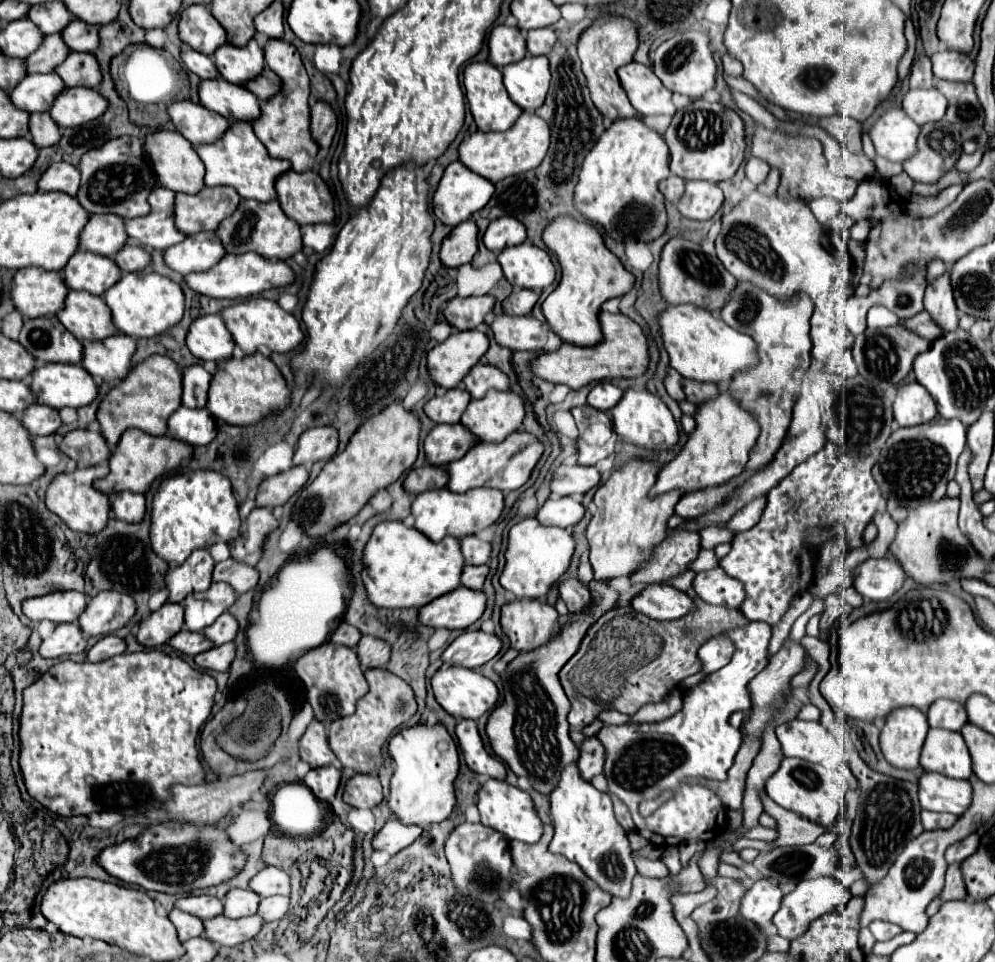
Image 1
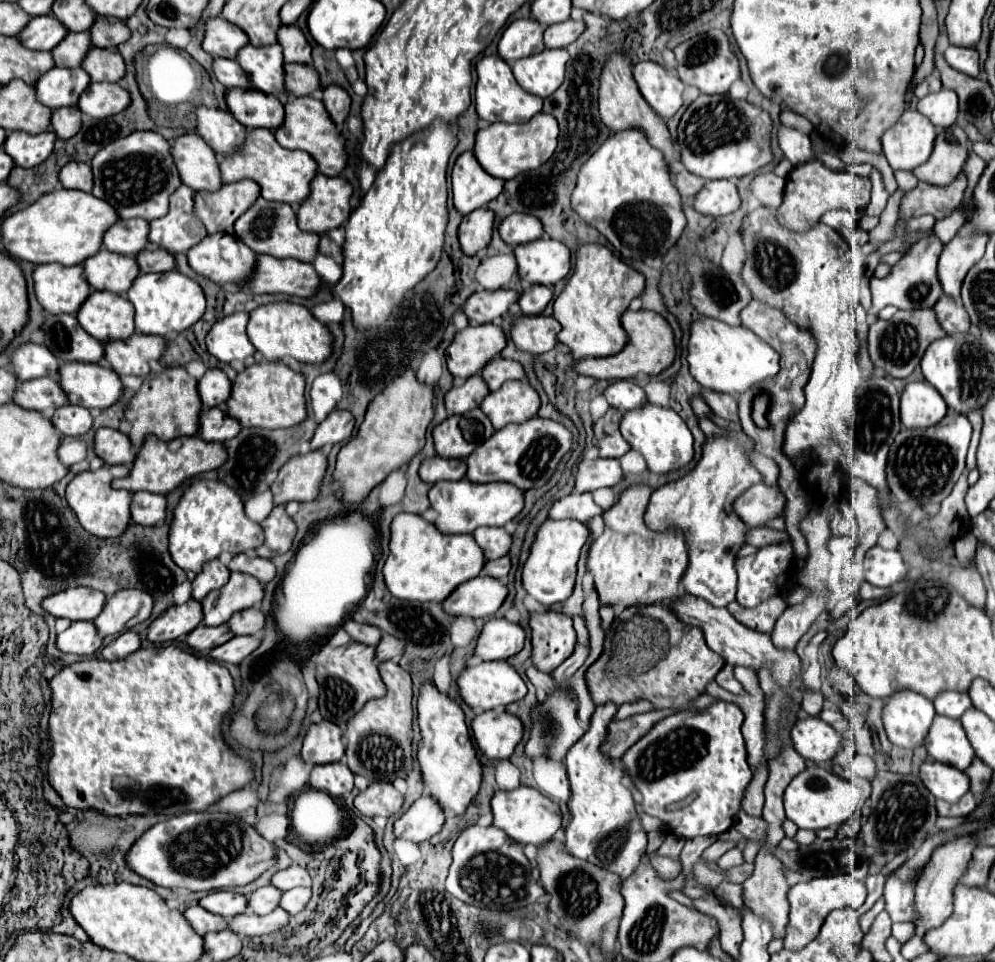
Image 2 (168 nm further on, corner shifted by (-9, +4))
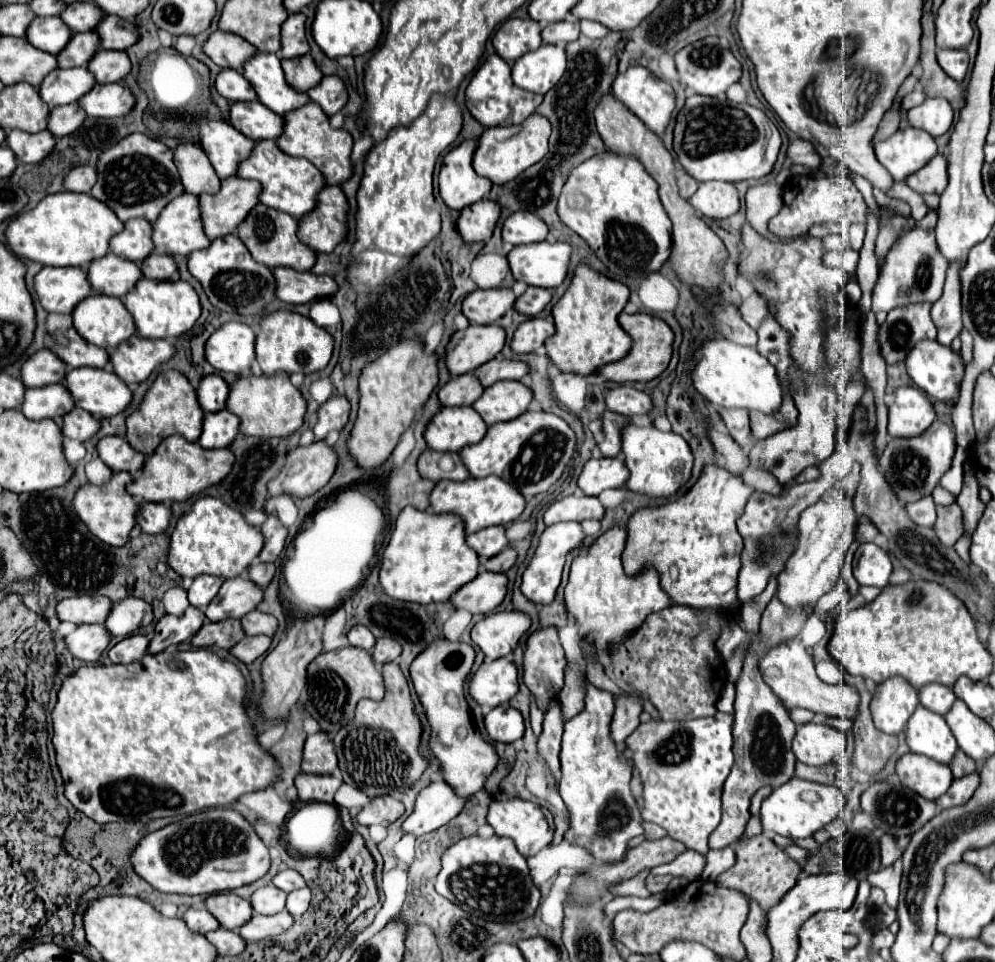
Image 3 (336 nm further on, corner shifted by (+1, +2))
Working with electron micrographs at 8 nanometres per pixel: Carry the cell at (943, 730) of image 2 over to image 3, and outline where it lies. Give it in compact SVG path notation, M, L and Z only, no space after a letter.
M919 705L909 719L905 735L913 753L925 755L943 765L949 765L959 749L945 717L925 709L923 705Z

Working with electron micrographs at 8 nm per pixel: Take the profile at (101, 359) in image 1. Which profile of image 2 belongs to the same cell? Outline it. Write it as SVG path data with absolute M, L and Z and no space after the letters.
M131 335L127 341L113 341L105 347L105 359L119 375L149 373L149 363L159 361L167 349L167 343L159 335Z

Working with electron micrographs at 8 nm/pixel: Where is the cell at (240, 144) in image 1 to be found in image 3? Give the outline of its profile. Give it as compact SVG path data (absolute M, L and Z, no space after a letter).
M257 141L251 155L245 161L241 161L237 177L259 181L263 187L259 193L259 201L263 205L269 205L271 209L289 213L295 219L301 219L315 207L315 197L319 189L325 185L323 175L305 157L285 155L275 141Z

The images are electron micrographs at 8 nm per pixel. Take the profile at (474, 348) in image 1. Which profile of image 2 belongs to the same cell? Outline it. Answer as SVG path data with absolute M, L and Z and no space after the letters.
M493 323L469 325L467 329L455 333L455 339L447 349L447 367L453 377L467 379L499 355L505 345L507 337L501 327Z

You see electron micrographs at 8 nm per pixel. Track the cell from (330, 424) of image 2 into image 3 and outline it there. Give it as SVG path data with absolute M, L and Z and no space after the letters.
M331 397L319 407L317 417L319 419L313 427L313 433L315 441L321 441L327 437L329 431L339 431L345 427L349 419L349 403L345 401L345 397Z

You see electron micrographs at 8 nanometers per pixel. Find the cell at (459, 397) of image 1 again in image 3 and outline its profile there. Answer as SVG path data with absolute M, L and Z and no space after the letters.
M473 373L459 375L439 389L439 401L443 407L463 407L473 405L483 393L481 383Z

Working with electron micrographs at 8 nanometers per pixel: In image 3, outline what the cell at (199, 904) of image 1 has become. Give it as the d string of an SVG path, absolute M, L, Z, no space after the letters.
M233 893L209 895L205 899L205 907L221 923L221 927L231 929L231 931L239 929L239 925L249 921L249 917L253 915L249 901L243 897L237 897Z

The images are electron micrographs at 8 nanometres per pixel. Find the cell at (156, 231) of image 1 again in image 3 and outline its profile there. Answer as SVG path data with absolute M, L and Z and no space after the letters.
M191 193L175 197L151 227L151 239L157 253L187 255L193 249L203 249L209 245L209 239L201 229L199 199Z

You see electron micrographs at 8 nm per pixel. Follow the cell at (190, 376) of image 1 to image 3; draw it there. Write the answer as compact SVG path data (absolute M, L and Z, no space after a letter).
M207 375L199 381L197 401L203 411L221 411L229 395L229 385L219 375Z

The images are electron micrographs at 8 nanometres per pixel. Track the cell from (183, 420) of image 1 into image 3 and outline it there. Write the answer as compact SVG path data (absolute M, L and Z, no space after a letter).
M229 411L205 413L203 417L203 433L199 437L199 445L203 449L219 449L229 447L239 431L239 417Z

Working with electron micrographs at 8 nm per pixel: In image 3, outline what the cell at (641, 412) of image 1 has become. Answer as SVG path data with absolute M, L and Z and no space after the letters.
M627 421L621 429L621 451L629 469L627 487L631 491L651 497L669 497L691 477L693 455L689 453L687 441L673 431L659 431L655 425L639 427L633 421Z

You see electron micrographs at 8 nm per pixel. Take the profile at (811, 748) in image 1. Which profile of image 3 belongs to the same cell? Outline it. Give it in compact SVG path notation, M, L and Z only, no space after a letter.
M811 721L797 727L793 753L805 765L825 765L845 751L845 743L845 735L839 729Z

